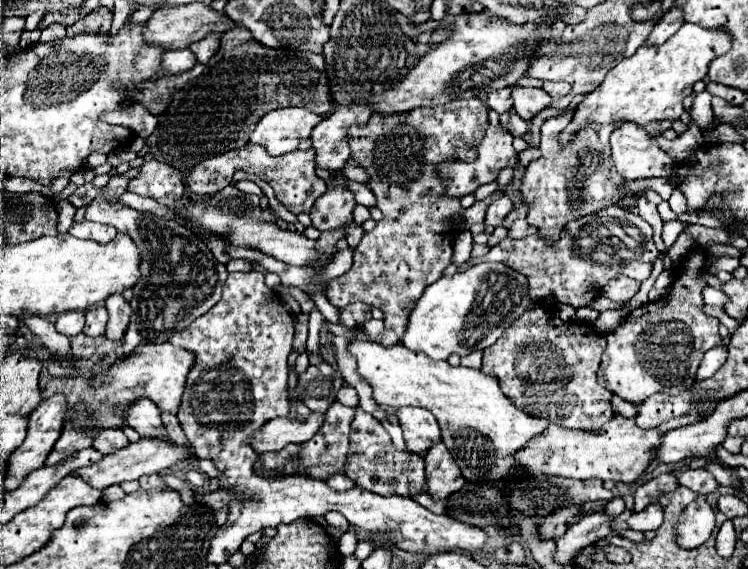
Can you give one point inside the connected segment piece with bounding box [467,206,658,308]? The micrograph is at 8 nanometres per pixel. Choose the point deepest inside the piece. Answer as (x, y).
(570, 269)

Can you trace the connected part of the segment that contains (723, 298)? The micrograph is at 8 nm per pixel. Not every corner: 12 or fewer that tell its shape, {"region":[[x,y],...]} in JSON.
{"region":[[712,286],[704,288],[704,302],[708,306],[726,308],[728,296]]}

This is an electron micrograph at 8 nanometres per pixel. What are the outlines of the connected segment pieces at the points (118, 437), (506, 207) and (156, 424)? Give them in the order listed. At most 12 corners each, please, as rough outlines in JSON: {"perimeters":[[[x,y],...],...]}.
{"perimeters":[[[120,428],[100,430],[92,446],[102,454],[128,446]],[[508,196],[494,200],[484,224],[500,226],[514,202]],[[148,398],[126,406],[124,422],[140,436],[166,438]]]}

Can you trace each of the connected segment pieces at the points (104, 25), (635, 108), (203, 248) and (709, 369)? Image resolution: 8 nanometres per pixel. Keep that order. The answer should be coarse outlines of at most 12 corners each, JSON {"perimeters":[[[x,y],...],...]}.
{"perimeters":[[[98,8],[68,26],[68,36],[108,32],[112,12]],[[680,26],[640,46],[578,104],[588,122],[676,120],[726,54],[724,28]],[[112,176],[86,220],[140,250],[124,356],[220,300],[226,266],[196,230],[118,204]],[[724,346],[704,354],[696,382],[702,382],[718,372],[728,356]]]}

